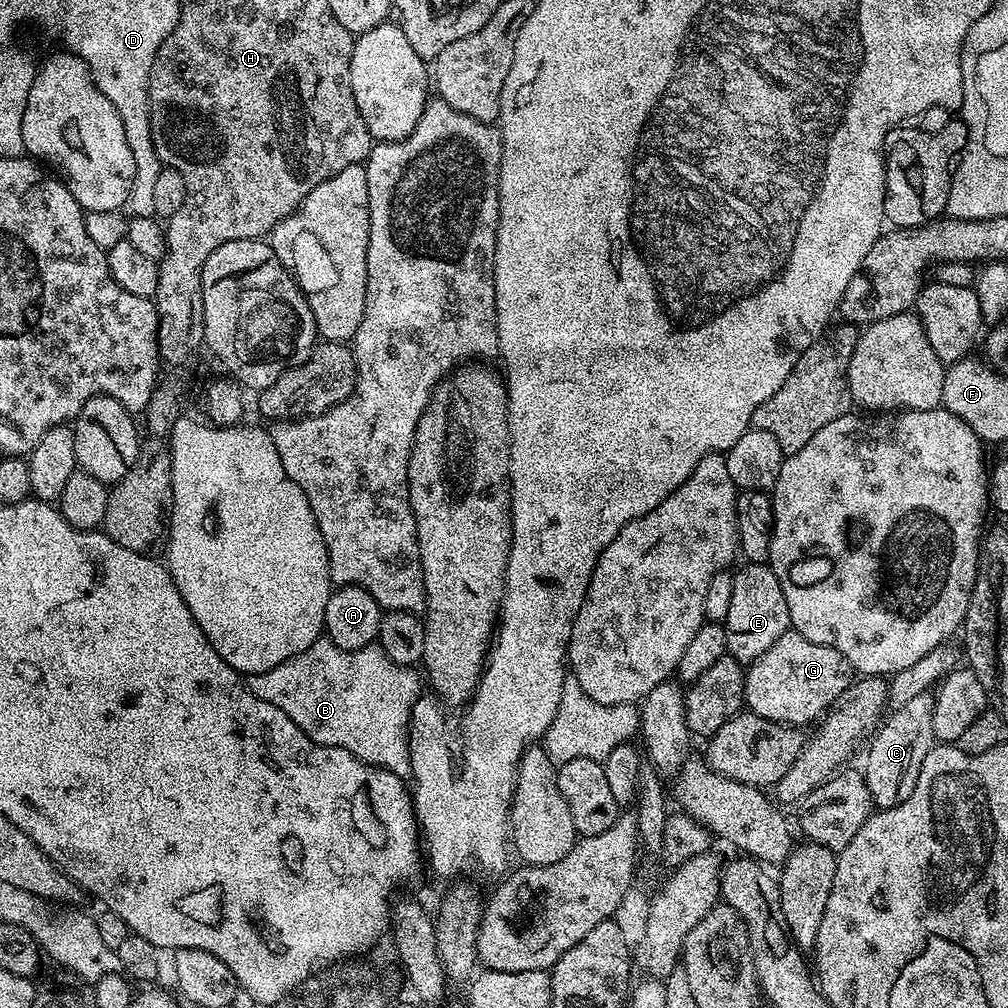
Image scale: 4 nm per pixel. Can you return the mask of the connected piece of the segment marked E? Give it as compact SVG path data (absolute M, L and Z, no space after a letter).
M745 563L743 567L735 569L732 577L734 594L730 594L730 610L722 625L727 655L747 666L766 654L766 650L770 650L770 646L774 646L782 634L790 631L792 619L786 606L786 594L782 594L782 586L771 566Z

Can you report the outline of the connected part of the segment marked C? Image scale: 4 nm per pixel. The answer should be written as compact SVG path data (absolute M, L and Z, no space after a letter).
M927 691L918 694L910 702L899 705L895 709L896 713L889 720L887 717L871 737L867 745L868 761L862 767L862 775L864 788L872 795L873 805L877 809L893 808L910 798L914 782L918 782L922 762L934 746L932 702L933 697Z

